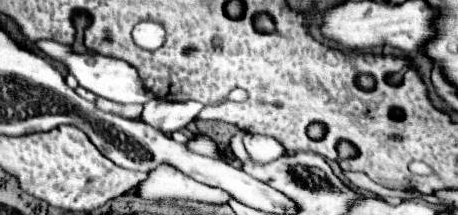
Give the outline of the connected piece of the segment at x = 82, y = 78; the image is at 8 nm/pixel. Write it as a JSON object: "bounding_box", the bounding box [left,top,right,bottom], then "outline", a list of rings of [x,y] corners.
{"bounding_box":[36,39,154,105],"outline":[[[38,39],[36,41],[36,47],[46,53],[50,59],[62,63],[68,73],[72,73],[80,87],[104,97],[104,99],[110,99],[114,103],[124,103],[124,105],[130,105],[130,103],[136,103],[136,105],[144,105],[148,103],[150,99],[154,99],[154,95],[142,85],[142,79],[138,75],[138,69],[132,67],[130,63],[122,61],[122,59],[114,59],[114,57],[106,57],[106,55],[98,55],[95,52],[76,53],[70,45],[64,45],[64,43],[58,43],[54,39]]]}

